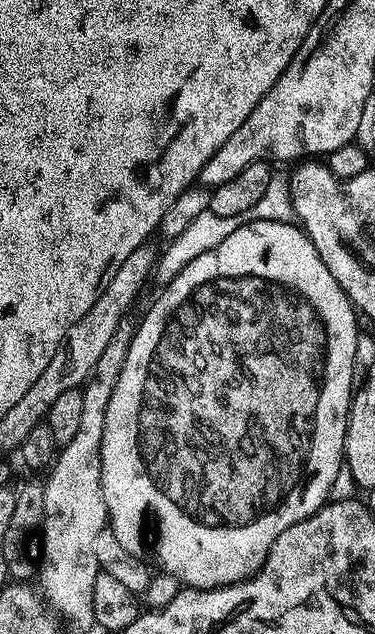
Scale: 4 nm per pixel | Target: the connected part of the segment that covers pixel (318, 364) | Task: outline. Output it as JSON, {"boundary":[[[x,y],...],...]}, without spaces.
{"boundary":[[[254,221],[241,224],[238,229],[231,231],[231,235],[227,235],[227,239],[223,239],[223,243],[219,243],[219,247],[215,247],[195,259],[191,259],[191,263],[187,263],[187,267],[183,267],[183,271],[179,271],[179,275],[175,275],[173,282],[164,286],[160,292],[161,294],[154,299],[153,306],[146,311],[145,318],[141,321],[141,326],[136,326],[133,329],[133,338],[129,344],[127,359],[123,363],[123,371],[119,375],[119,383],[115,385],[111,403],[107,407],[107,423],[103,431],[103,447],[101,448],[103,499],[109,512],[111,533],[113,529],[114,535],[117,536],[114,537],[116,544],[124,546],[130,544],[129,521],[141,521],[144,517],[150,517],[153,520],[154,527],[157,528],[157,561],[161,564],[158,566],[164,572],[178,577],[182,586],[191,589],[219,589],[222,585],[236,585],[238,581],[243,581],[246,577],[252,577],[267,559],[267,555],[271,551],[271,543],[275,543],[275,539],[279,539],[279,535],[283,535],[283,531],[287,531],[287,527],[295,527],[295,523],[307,519],[316,509],[320,509],[322,505],[330,500],[331,494],[329,492],[332,491],[333,484],[337,481],[337,476],[343,473],[345,432],[349,422],[349,406],[352,405],[355,396],[353,364],[355,363],[355,343],[359,332],[359,326],[357,326],[358,314],[355,312],[353,302],[339,287],[335,275],[331,275],[331,271],[327,271],[327,263],[323,263],[319,251],[315,251],[315,247],[311,243],[309,236],[305,234],[304,229],[293,223],[279,221]]]}

